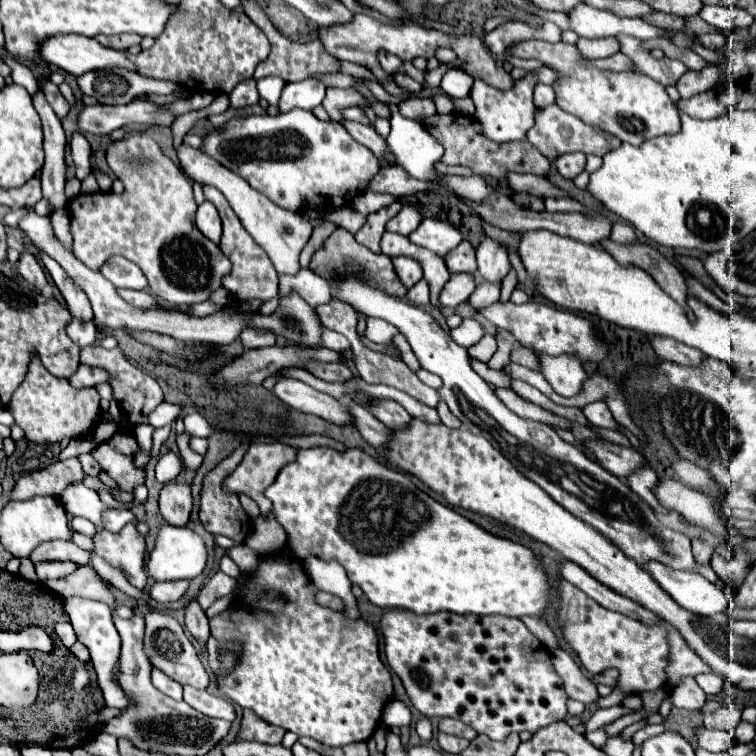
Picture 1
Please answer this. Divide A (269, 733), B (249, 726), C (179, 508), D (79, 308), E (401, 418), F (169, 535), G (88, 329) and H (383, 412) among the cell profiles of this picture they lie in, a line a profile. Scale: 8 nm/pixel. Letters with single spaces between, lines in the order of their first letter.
A B
C
D
E H
F
G

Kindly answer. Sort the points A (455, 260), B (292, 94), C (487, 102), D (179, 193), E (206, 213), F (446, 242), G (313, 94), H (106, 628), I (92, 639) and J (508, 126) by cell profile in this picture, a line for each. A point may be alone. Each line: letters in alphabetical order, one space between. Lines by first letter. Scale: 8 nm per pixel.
A
B G
C J
D
E
F
H I

